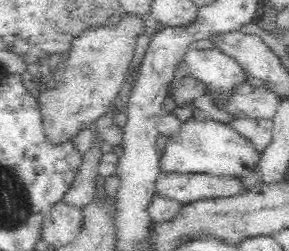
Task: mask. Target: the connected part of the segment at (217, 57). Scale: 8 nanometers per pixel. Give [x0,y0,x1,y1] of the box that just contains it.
[175,44,249,110]

